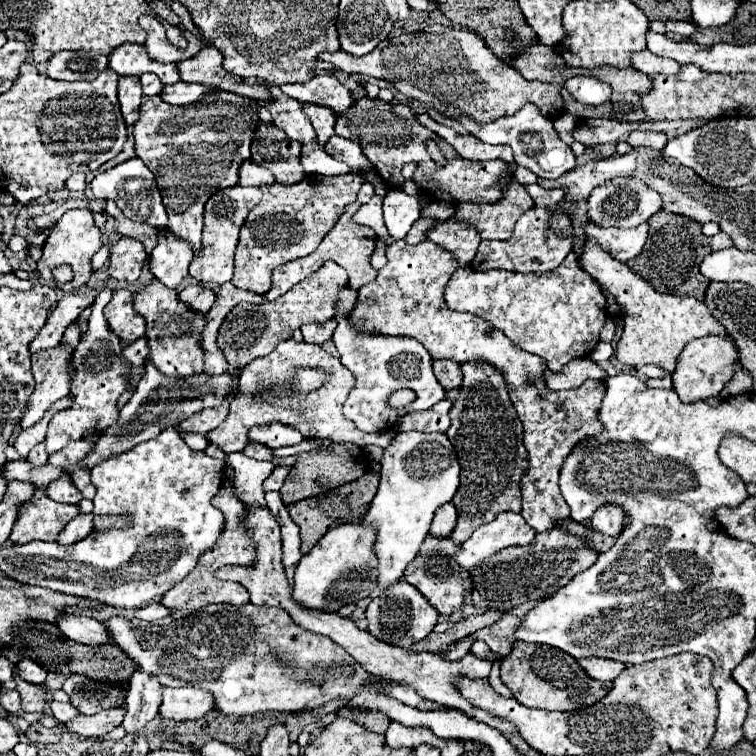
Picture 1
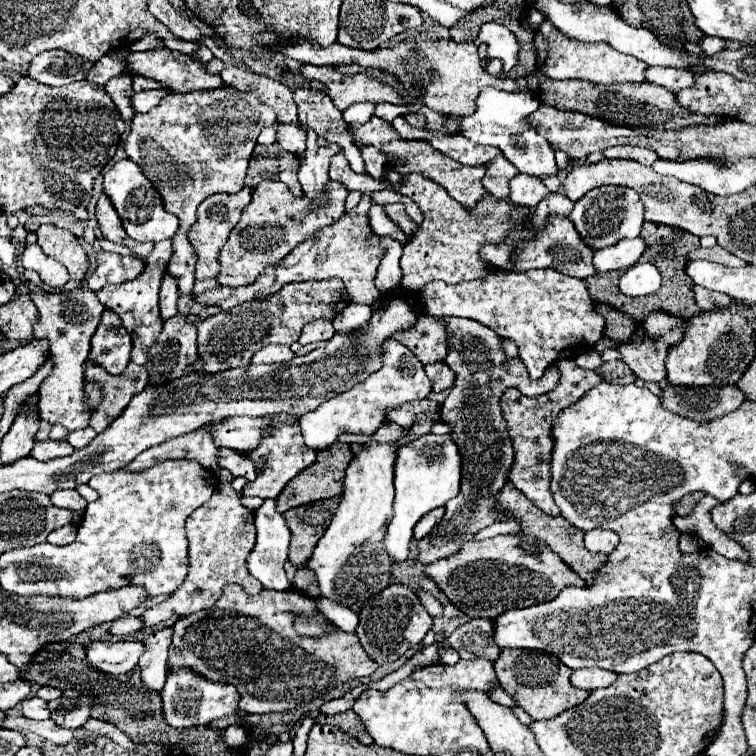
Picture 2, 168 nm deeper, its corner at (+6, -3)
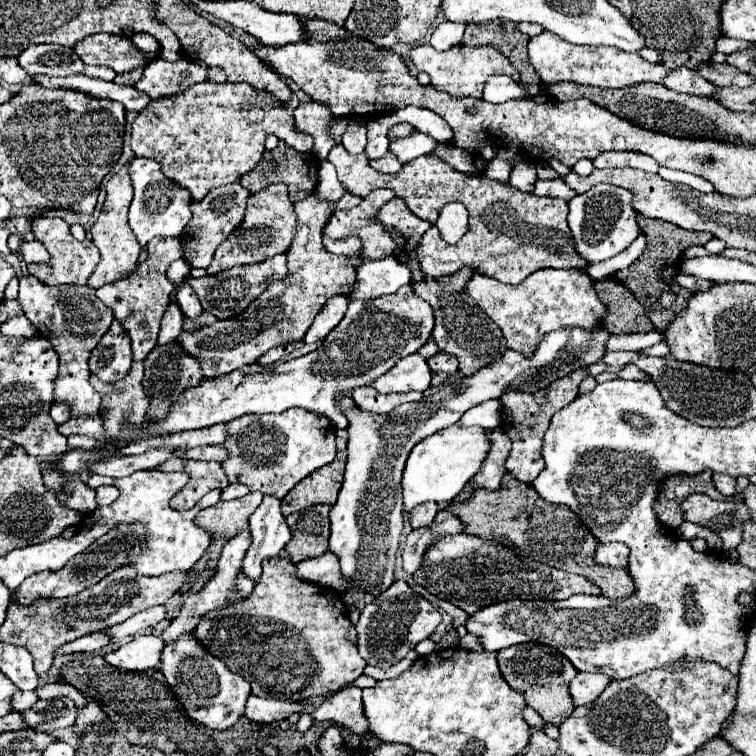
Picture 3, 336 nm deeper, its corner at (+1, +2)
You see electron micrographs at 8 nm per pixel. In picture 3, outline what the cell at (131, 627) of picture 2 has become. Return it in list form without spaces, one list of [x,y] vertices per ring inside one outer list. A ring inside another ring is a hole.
[[[97,631],[97,633],[89,633],[89,635],[85,635],[85,637],[79,637],[79,639],[67,643],[67,645],[63,645],[61,649],[57,649],[57,653],[71,653],[71,651],[99,651],[99,649],[107,647],[107,643],[109,643],[107,633]]]

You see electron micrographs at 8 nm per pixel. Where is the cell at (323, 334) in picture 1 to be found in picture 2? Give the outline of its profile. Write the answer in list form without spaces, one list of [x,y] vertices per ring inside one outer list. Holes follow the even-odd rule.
[[[316,320],[316,322],[310,322],[304,330],[302,330],[302,336],[300,336],[300,344],[310,344],[310,342],[320,342],[320,340],[330,340],[334,336],[334,326],[332,326],[332,320]]]

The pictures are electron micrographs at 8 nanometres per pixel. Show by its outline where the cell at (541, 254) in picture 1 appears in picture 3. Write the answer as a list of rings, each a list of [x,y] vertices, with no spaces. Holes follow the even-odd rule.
[[[551,179],[551,181],[537,181],[535,183],[535,193],[537,195],[547,195],[547,197],[559,197],[569,201],[573,195],[577,195],[563,179]]]

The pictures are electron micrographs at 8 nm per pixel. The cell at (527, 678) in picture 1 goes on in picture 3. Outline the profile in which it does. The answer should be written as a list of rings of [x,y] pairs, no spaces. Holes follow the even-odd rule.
[[[521,643],[521,645],[501,649],[499,669],[505,681],[525,697],[527,705],[533,707],[543,721],[559,725],[563,719],[567,719],[573,713],[575,705],[569,695],[569,683],[577,675],[577,669],[557,649],[541,643]]]

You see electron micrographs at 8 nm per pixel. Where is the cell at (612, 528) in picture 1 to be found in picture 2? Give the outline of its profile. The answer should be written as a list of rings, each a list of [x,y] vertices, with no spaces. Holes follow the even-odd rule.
[[[590,530],[584,536],[584,544],[586,544],[586,548],[590,552],[608,556],[618,546],[618,536],[614,532],[610,532],[610,530]]]

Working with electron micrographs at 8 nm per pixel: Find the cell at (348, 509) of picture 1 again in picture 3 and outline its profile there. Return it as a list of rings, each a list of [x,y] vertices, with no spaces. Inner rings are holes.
[[[311,505],[303,511],[291,513],[287,517],[287,525],[293,533],[285,551],[289,553],[293,563],[301,563],[303,559],[319,557],[327,551],[329,539],[329,509],[331,505]]]

